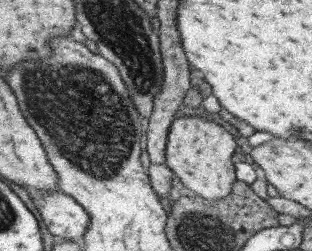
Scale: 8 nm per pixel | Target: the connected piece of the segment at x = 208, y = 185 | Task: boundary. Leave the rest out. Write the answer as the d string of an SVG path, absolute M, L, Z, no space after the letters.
M186 115L174 118L168 127L164 149L165 163L181 185L203 199L221 206L235 181L231 155L235 151L233 136L215 122Z

